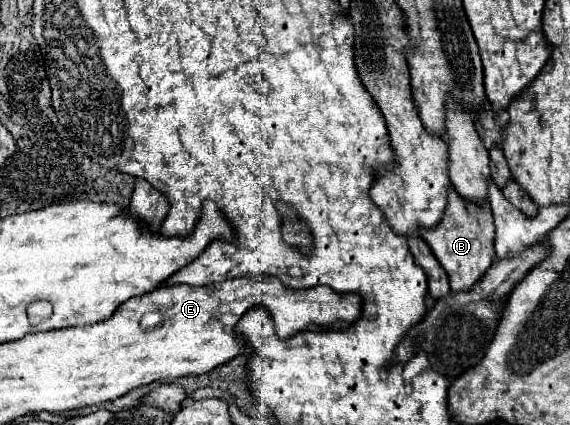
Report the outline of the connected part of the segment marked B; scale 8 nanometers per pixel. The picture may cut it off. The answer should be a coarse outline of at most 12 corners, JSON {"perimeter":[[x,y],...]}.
{"perimeter":[[453,187],[435,229],[427,229],[451,291],[465,291],[493,265],[489,205]]}

